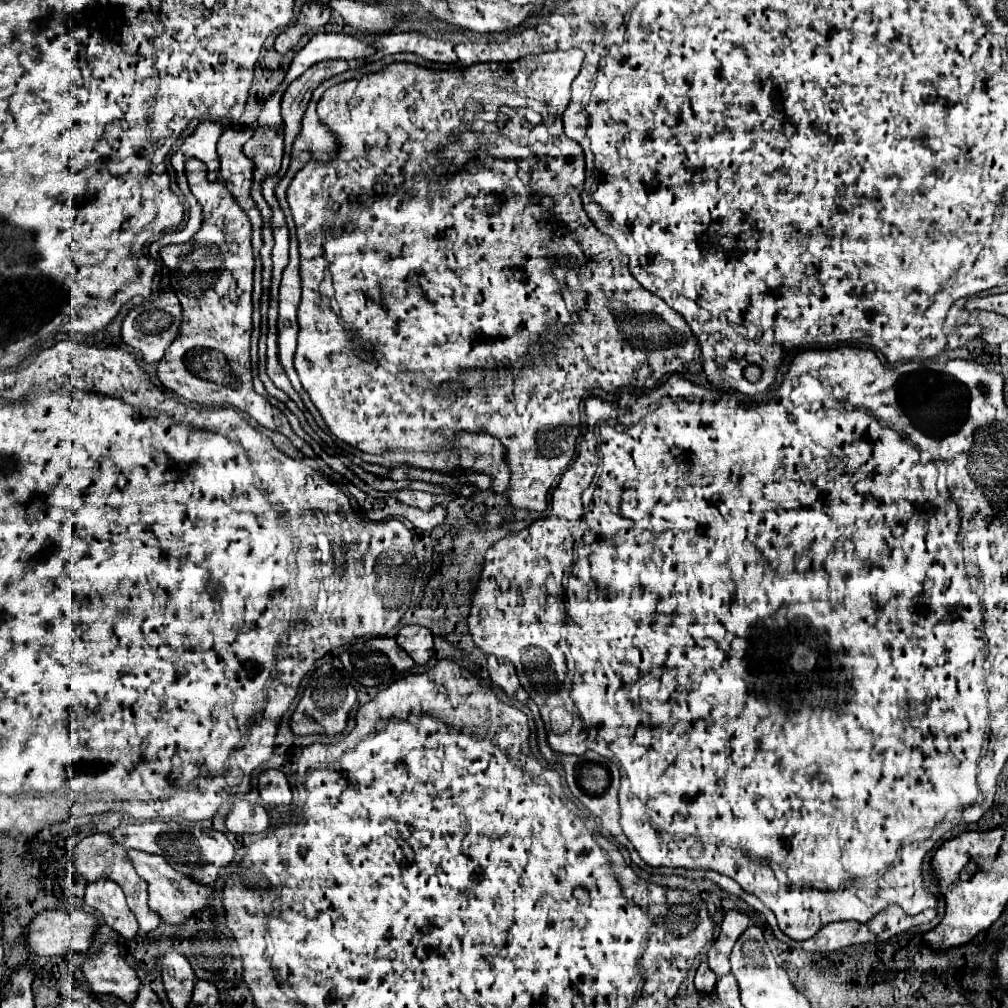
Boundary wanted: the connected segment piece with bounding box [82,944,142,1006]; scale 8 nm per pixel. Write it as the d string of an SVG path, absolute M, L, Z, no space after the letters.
M112 944L92 952L84 960L82 970L94 994L114 994L128 1006L132 1006L136 1000L136 990L142 986L138 974L126 964L120 950Z

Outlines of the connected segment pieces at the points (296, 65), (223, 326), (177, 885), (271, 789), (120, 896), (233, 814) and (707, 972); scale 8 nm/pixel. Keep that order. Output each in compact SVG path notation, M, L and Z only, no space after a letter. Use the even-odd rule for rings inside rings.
M314 34L310 42L294 56L290 70L284 78L284 82L278 86L276 94L282 94L286 86L296 80L300 74L304 74L308 68L322 60L334 60L334 58L370 58L374 54L374 48L364 44L362 40L348 36L348 34Z
M188 160L186 162L186 178L190 184L192 194L202 204L204 222L200 232L190 238L186 244L178 246L164 246L160 250L160 256L164 264L170 268L170 284L176 296L182 302L182 326L180 336L172 346L166 350L164 360L158 364L158 378L160 382L172 390L176 396L196 402L202 406L234 406L248 416L252 416L260 426L270 428L274 432L282 432L292 440L292 444L304 452L306 456L314 456L312 448L300 440L290 424L288 418L274 408L266 398L254 392L252 388L252 374L250 374L250 334L252 334L252 270L254 270L254 258L252 258L252 246L250 246L250 220L240 210L232 194L226 190L222 182L208 182L206 180L206 166L200 160Z
M128 850L128 858L132 860L138 876L148 882L148 896L150 896L148 904L152 910L156 910L160 914L162 922L184 924L196 912L206 910L214 902L214 892L216 892L214 886L202 886L202 884L192 882L186 874L176 872L164 858L154 856L154 854L146 854L140 850Z
M266 770L260 776L260 798L264 806L290 806L292 790L280 770Z
M106 878L90 882L84 902L92 910L102 914L104 922L112 930L116 930L120 936L124 936L126 940L132 940L138 936L140 928L138 928L136 916L132 914L132 910L128 910L124 890L120 890L120 886L116 886L116 882L106 880Z
M236 802L226 818L226 828L232 834L260 834L270 828L270 814L250 802Z
M702 962L700 968L698 968L698 972L696 972L696 980L694 982L696 982L696 990L698 992L710 994L714 990L714 986L716 986L716 974L708 968L706 962Z

